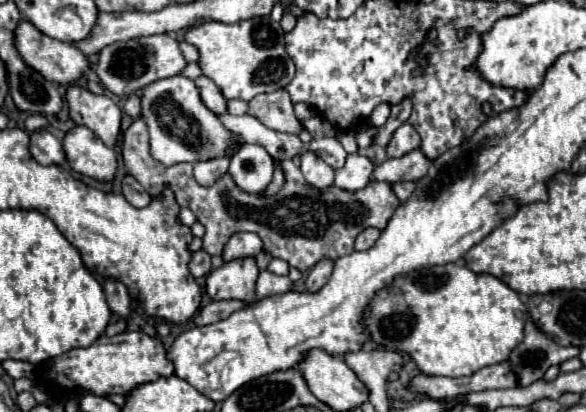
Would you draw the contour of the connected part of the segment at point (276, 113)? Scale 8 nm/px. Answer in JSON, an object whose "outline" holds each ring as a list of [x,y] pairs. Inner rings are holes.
{"outline":[[[286,89],[274,91],[270,95],[256,95],[250,101],[248,113],[254,115],[262,125],[276,131],[294,133],[294,135],[300,135],[304,131],[302,121],[296,117],[294,103]]]}

